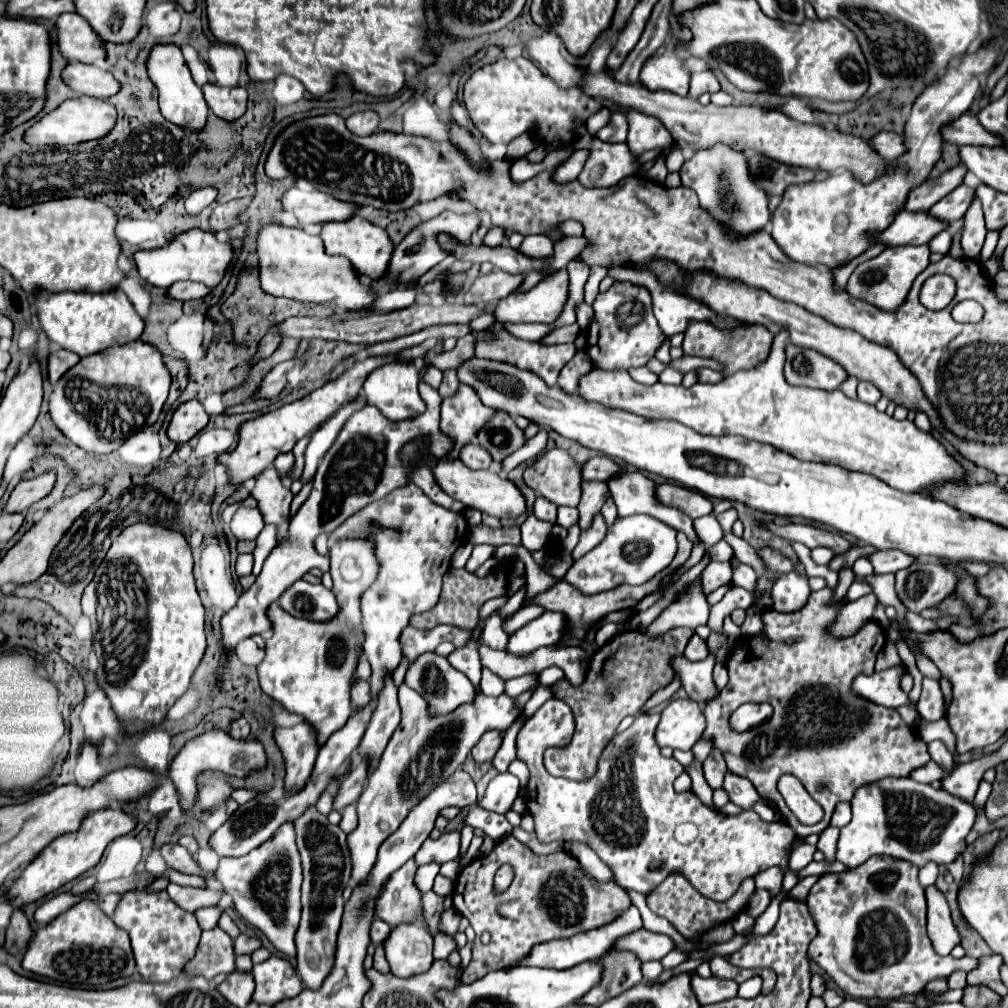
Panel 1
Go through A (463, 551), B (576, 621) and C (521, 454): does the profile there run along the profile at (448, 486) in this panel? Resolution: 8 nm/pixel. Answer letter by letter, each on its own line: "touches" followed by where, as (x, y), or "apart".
A: apart
B: apart
C: touches (500, 475)

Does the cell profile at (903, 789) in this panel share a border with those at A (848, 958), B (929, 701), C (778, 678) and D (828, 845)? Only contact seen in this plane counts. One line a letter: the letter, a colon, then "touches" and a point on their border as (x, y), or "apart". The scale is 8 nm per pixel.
A: touches (889, 857)
B: apart
C: touches (877, 781)
D: touches (836, 843)

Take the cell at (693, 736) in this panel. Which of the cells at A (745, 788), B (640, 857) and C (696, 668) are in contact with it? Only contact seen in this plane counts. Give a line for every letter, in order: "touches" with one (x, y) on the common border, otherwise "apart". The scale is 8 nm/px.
A: apart
B: touches (655, 732)
C: touches (695, 701)

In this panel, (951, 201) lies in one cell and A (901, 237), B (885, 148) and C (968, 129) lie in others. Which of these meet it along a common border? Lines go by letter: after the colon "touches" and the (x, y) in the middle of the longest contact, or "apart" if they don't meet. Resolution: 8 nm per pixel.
A: touches (938, 219)
B: apart
C: apart

